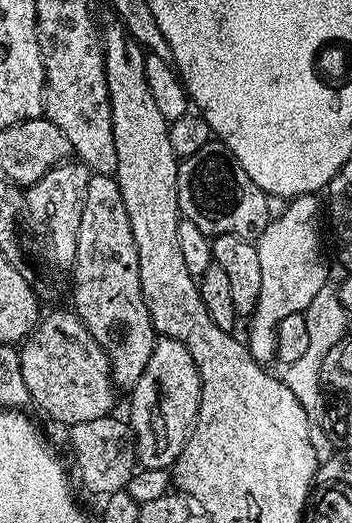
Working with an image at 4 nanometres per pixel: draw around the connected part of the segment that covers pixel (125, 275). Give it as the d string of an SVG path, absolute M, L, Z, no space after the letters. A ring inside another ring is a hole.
M89 174L86 185L86 201L82 205L82 221L78 225L76 262L70 268L70 295L75 313L86 329L98 341L108 355L112 366L112 381L117 388L130 389L142 377L158 338L142 297L142 281L138 277L138 245L134 245L134 229L130 229L130 217L126 217L126 201L122 201L120 187L111 175Z

